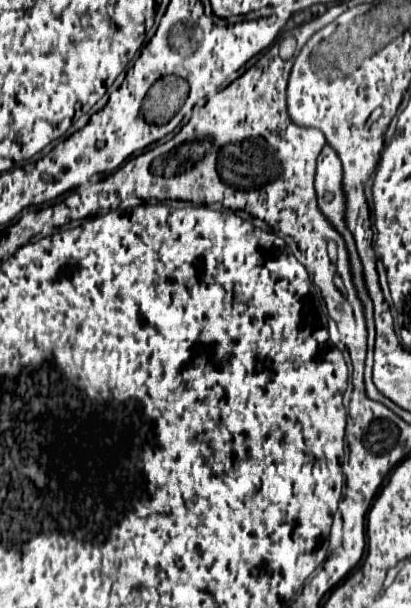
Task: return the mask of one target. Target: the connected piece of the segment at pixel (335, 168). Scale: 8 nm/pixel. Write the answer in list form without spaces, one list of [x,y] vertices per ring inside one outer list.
[[[325,146],[317,158],[315,190],[317,190],[317,198],[319,198],[319,208],[323,210],[327,220],[343,234],[343,238],[347,242],[353,270],[363,272],[353,234],[345,226],[345,194],[341,192],[341,160],[339,160],[337,152],[333,152],[331,146]]]

